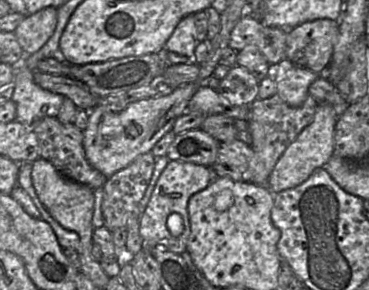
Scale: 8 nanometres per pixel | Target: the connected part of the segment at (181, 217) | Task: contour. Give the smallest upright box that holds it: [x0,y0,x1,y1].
[139,160,213,255]

